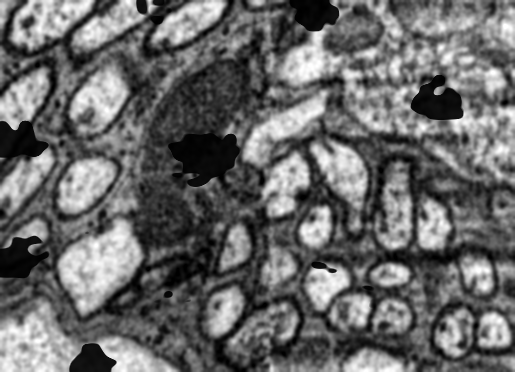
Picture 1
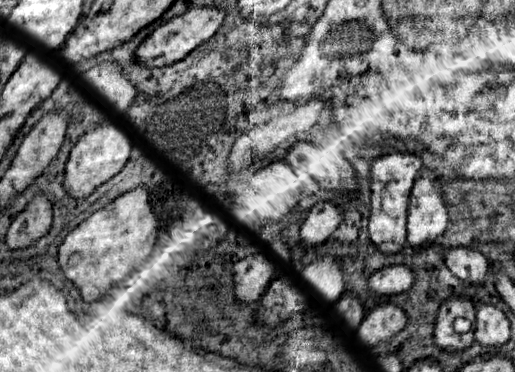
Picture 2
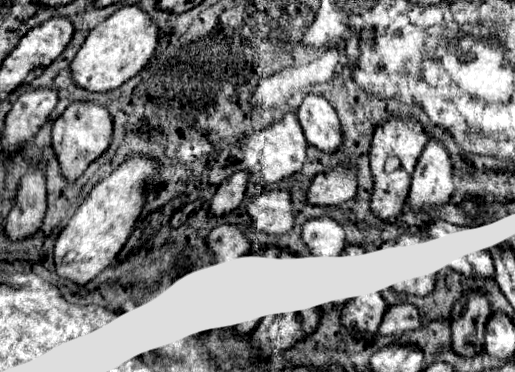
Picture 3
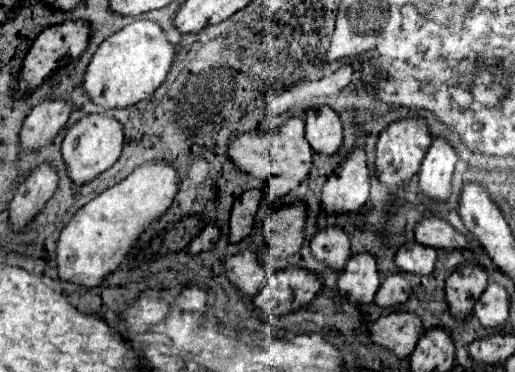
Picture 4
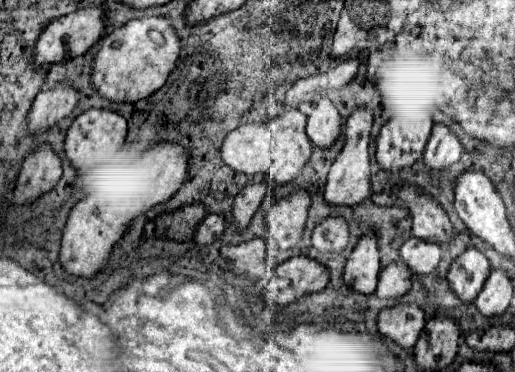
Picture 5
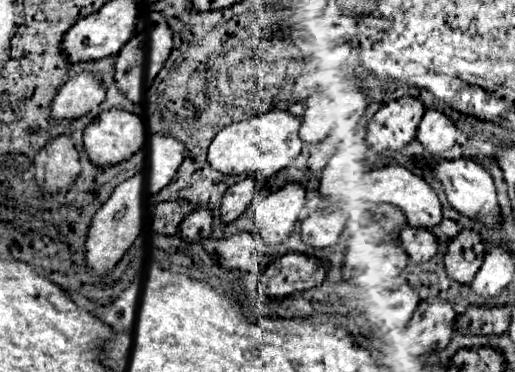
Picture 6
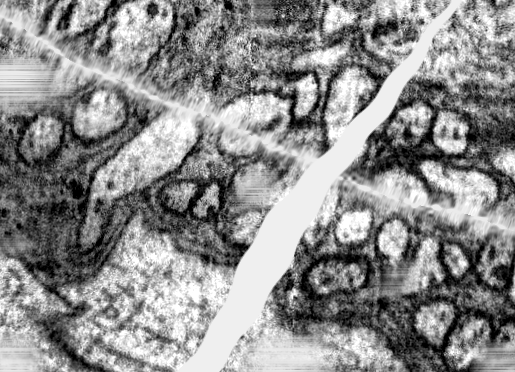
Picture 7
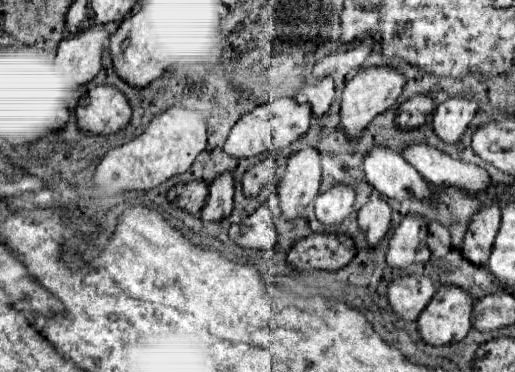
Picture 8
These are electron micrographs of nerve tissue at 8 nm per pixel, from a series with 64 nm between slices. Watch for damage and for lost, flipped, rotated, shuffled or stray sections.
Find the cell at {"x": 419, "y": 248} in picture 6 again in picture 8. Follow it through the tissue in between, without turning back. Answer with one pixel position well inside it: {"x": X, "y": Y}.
{"x": 439, "y": 239}

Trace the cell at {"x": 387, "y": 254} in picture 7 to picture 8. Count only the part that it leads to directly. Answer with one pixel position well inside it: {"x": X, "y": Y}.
{"x": 374, "y": 218}

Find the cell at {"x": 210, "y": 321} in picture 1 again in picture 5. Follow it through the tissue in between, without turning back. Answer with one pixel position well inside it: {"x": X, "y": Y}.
{"x": 251, "y": 257}

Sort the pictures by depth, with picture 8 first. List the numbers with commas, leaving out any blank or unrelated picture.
8, 7, 6, 5, 4, 3, 2, 1

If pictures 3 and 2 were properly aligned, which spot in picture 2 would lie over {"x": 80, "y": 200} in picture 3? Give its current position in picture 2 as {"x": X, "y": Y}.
{"x": 89, "y": 202}

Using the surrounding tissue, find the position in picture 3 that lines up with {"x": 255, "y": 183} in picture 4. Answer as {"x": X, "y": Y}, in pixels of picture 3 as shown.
{"x": 247, "y": 162}

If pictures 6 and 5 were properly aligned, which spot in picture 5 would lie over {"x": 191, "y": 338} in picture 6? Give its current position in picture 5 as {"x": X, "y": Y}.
{"x": 200, "y": 333}

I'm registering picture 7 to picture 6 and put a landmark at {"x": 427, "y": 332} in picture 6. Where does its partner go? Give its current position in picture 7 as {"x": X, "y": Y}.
{"x": 463, "y": 356}

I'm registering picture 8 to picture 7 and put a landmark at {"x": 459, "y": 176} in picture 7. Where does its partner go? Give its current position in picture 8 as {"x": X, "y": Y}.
{"x": 456, "y": 171}

